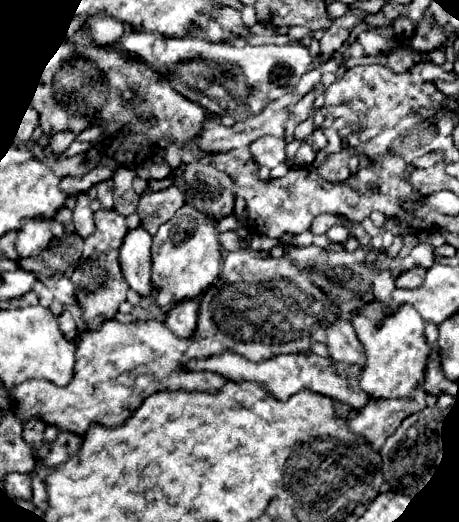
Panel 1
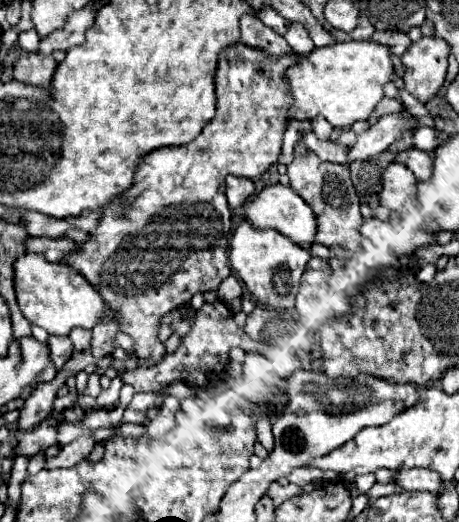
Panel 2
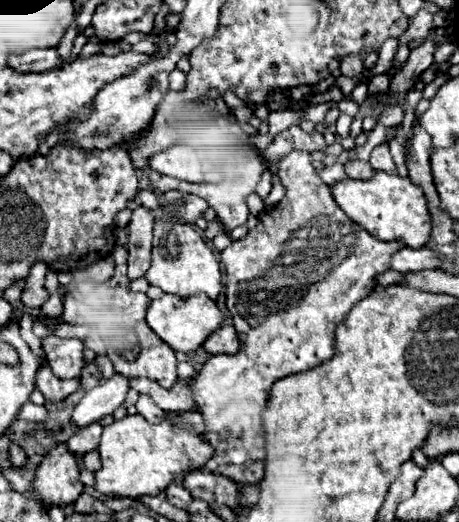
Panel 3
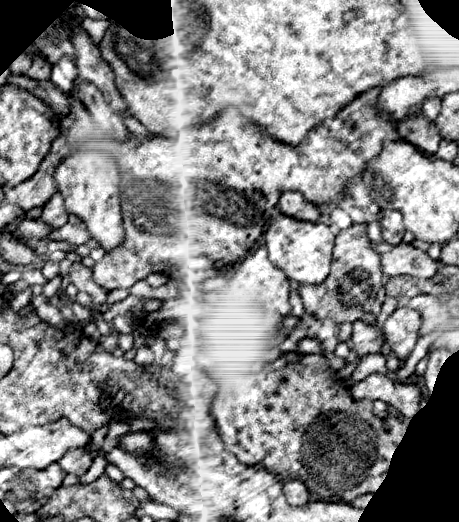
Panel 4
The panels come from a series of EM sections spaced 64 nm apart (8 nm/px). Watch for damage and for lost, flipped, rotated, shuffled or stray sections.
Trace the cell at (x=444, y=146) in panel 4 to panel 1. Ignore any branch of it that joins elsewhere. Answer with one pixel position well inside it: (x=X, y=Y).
(x=34, y=428)

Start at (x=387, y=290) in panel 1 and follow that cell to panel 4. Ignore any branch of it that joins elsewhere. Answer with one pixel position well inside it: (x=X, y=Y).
(x=74, y=233)

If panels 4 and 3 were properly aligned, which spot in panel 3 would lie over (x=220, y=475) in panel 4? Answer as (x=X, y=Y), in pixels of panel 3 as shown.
(x=60, y=117)

